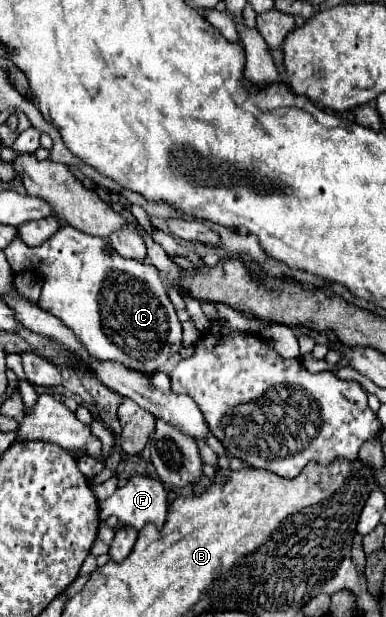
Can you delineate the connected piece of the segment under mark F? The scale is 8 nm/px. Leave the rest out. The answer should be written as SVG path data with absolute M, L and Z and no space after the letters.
M132 476L124 488L118 488L110 498L99 503L100 520L104 521L106 516L116 516L124 526L132 526L136 530L142 530L146 524L154 524L158 530L166 522L168 506L166 506L166 490L162 482L154 478L144 476Z

